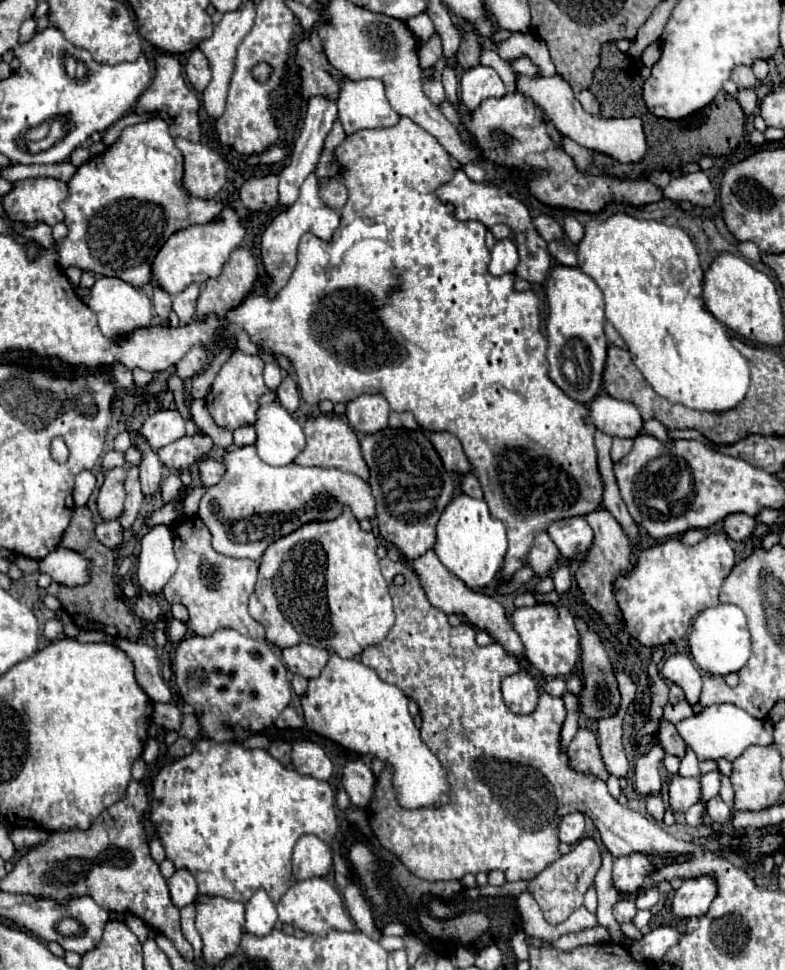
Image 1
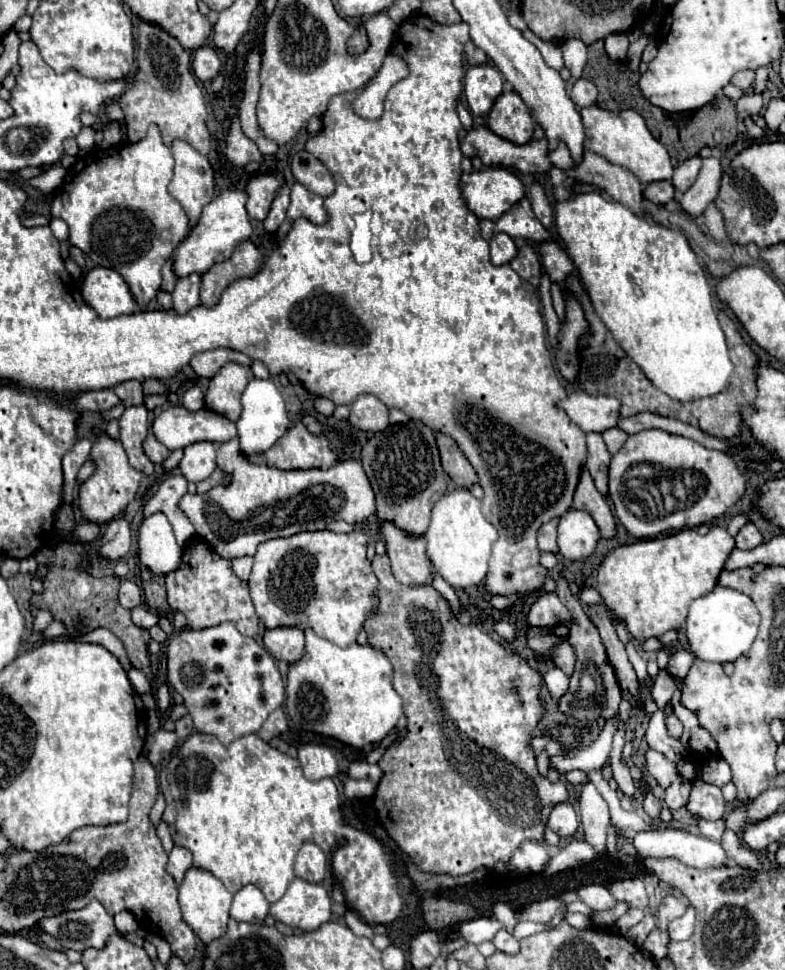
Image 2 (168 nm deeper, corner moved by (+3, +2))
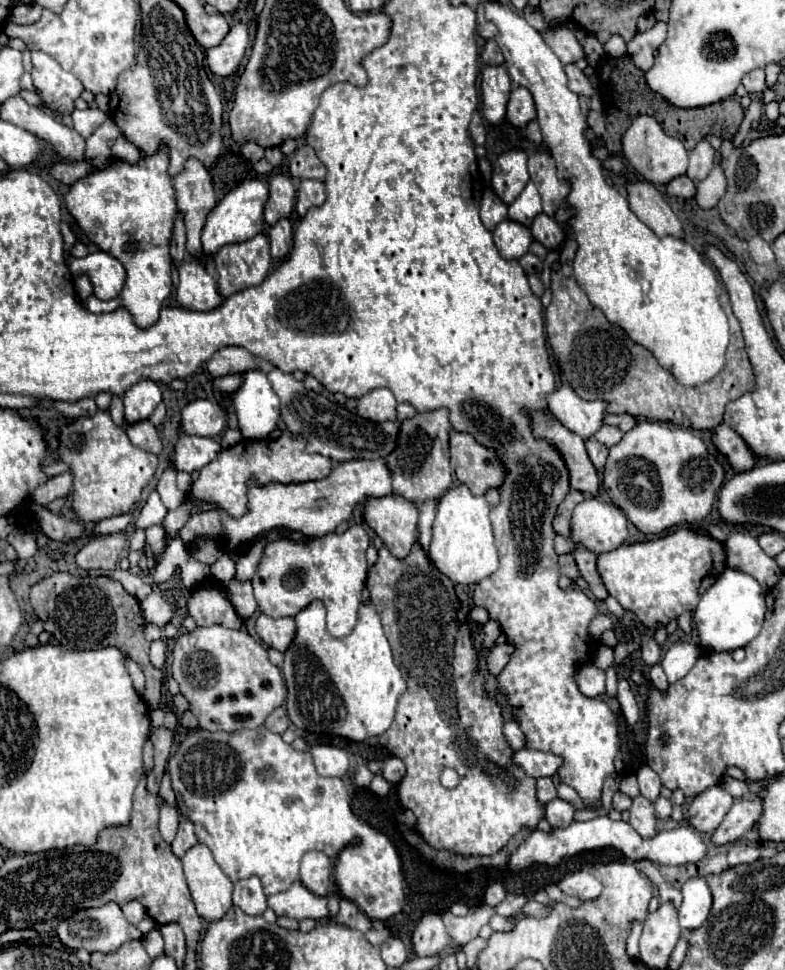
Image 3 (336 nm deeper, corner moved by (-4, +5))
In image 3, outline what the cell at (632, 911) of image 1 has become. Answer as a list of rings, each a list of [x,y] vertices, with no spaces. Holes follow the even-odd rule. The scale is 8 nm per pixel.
[[[578,871],[578,873],[570,873],[566,875],[558,887],[566,893],[566,895],[576,895],[580,897],[582,901],[592,901],[594,897],[600,897],[602,893],[602,883],[590,875],[590,873],[584,873],[584,871]]]

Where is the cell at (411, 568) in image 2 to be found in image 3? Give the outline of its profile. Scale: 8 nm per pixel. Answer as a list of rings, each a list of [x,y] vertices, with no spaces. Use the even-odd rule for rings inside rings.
[[[394,495],[368,499],[364,517],[394,557],[408,557],[412,545],[416,543],[418,525],[418,507],[414,503]]]

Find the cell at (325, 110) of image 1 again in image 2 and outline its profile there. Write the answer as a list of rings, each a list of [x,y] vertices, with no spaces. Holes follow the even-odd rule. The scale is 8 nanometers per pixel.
[[[281,186],[275,200],[273,200],[273,206],[263,222],[263,228],[267,234],[273,234],[285,220],[285,212],[287,212],[287,204],[289,204],[289,186]]]

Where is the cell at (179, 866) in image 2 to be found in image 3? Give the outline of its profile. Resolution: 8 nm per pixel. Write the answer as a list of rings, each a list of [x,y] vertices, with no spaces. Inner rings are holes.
[[[180,817],[180,829],[178,829],[178,835],[176,839],[172,841],[172,851],[176,857],[184,857],[184,853],[194,847],[198,841],[196,841],[196,835],[194,835],[194,825],[186,819],[186,817]]]

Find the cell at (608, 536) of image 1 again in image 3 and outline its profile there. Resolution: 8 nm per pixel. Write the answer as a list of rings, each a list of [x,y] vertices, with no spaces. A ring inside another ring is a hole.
[[[542,413],[532,415],[532,429],[536,437],[548,439],[562,453],[570,471],[570,487],[590,497],[596,497],[600,489],[600,477],[594,465],[590,465],[584,439],[566,429],[554,417],[546,417]]]

